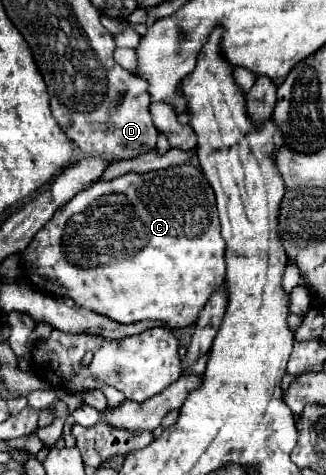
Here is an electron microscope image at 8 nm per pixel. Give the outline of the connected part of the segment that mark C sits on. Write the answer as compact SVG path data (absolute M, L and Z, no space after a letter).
M176 165L176 167L156 169L156 171L148 171L148 173L126 173L126 175L112 179L112 181L98 181L92 187L80 191L76 197L72 197L68 201L68 205L64 205L62 209L58 209L54 213L52 221L48 221L34 235L34 239L30 241L26 251L22 253L22 263L24 263L28 279L36 287L42 287L44 291L50 291L52 295L58 295L58 297L70 297L80 307L86 307L86 309L96 311L100 315L106 315L108 319L112 319L116 323L138 323L138 321L146 321L146 319L160 319L164 323L170 323L170 327L174 327L174 329L182 329L182 327L190 327L196 323L198 313L202 311L202 307L206 305L210 295L224 281L224 275L226 275L224 253L226 253L226 245L224 245L224 239L220 235L216 199L214 199L214 191L212 191L210 183L206 181L200 167Z

